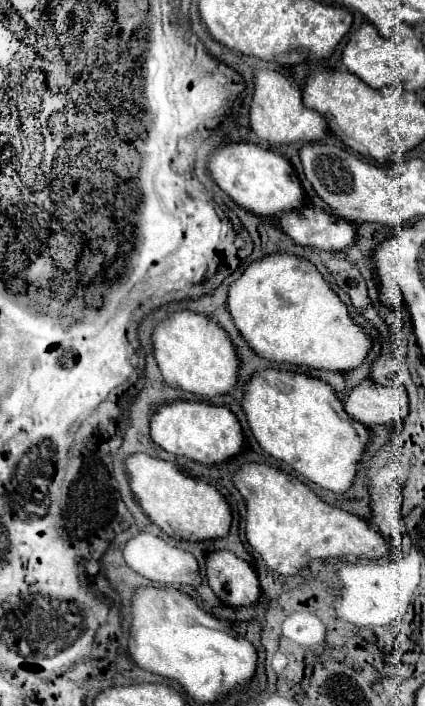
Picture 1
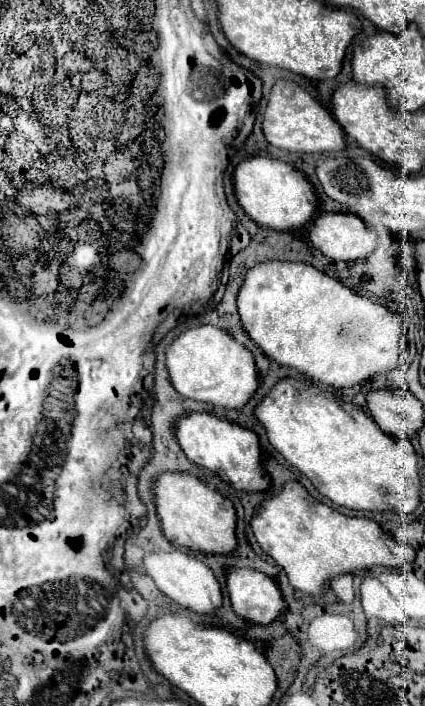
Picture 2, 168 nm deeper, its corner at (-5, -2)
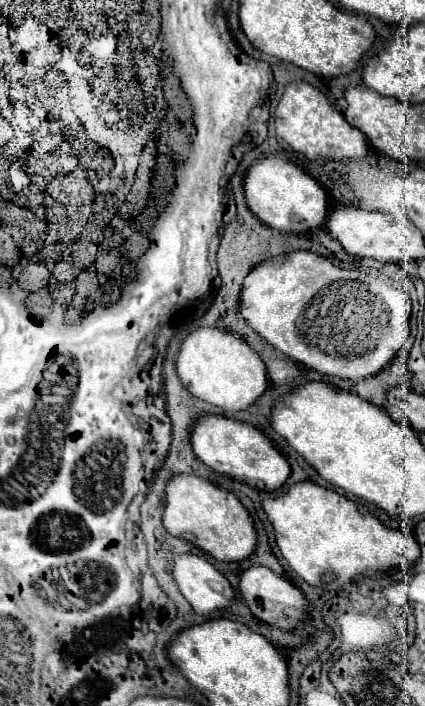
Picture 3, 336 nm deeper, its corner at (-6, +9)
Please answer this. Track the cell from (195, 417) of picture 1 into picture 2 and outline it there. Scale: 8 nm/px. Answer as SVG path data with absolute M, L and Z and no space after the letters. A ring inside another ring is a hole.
M189 413L179 419L179 427L175 433L187 459L197 463L199 467L213 471L221 481L235 485L237 491L255 493L269 487L271 479L263 469L259 439L253 431L209 413Z

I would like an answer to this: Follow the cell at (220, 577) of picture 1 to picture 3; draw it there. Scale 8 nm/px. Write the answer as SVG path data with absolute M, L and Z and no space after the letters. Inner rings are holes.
M250 566L248 570L244 570L240 574L238 590L258 620L262 620L270 626L282 628L282 630L296 628L304 620L304 614L308 610L308 602L302 596L302 592L294 584L290 584L286 578L276 576L272 570L264 568L264 566Z

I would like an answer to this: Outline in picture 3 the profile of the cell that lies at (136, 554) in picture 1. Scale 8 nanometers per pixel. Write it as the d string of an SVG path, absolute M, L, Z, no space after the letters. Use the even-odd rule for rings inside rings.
M174 554L172 574L178 590L196 614L210 614L234 600L230 582L208 560L196 554Z

